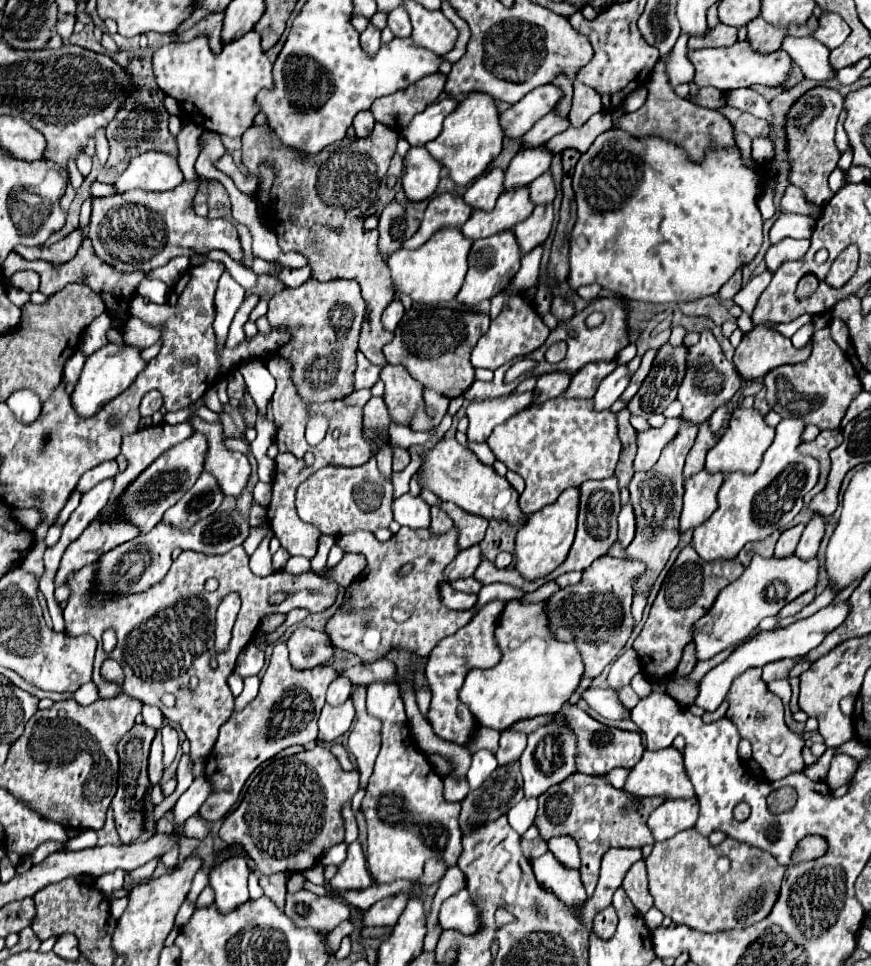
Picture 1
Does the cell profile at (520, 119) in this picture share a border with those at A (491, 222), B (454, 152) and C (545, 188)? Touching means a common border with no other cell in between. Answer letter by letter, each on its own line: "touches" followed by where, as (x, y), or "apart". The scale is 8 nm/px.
A: apart
B: touches (499, 125)
C: apart

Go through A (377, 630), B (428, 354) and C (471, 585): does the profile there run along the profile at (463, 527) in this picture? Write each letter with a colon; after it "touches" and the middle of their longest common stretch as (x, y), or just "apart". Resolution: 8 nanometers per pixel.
A: touches (456, 537)
B: apart
C: apart

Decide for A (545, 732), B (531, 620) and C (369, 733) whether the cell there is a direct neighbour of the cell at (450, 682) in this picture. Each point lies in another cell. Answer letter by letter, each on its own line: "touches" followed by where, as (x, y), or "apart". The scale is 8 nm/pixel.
A: apart
B: touches (481, 667)
C: apart

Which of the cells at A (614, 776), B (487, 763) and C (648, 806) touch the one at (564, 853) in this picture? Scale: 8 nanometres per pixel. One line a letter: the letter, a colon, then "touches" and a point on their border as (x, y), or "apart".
A: apart
B: apart
C: touches (575, 840)

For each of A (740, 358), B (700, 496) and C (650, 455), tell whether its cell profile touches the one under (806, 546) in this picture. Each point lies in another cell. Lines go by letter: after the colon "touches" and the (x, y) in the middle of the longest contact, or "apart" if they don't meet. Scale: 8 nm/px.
A: apart
B: apart
C: apart

